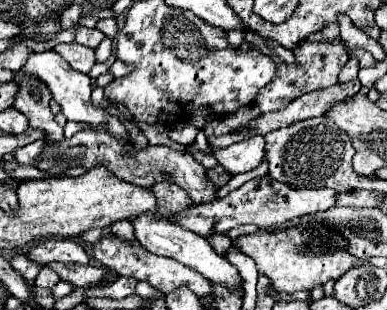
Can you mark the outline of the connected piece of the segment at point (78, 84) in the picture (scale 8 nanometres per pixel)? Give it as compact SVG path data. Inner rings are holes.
M48 51L48 53L32 53L22 71L24 71L26 75L38 77L40 81L44 81L44 83L50 87L52 97L60 103L62 113L64 113L64 117L66 117L68 121L84 123L84 125L88 125L90 129L96 129L98 125L106 125L106 133L108 133L108 135L112 135L112 137L116 137L116 139L122 139L126 145L132 143L132 139L130 139L126 127L120 123L120 119L118 119L116 115L110 115L106 107L98 107L98 105L92 103L92 99L90 99L90 93L92 93L90 77L74 71L58 53L54 53L54 51Z

